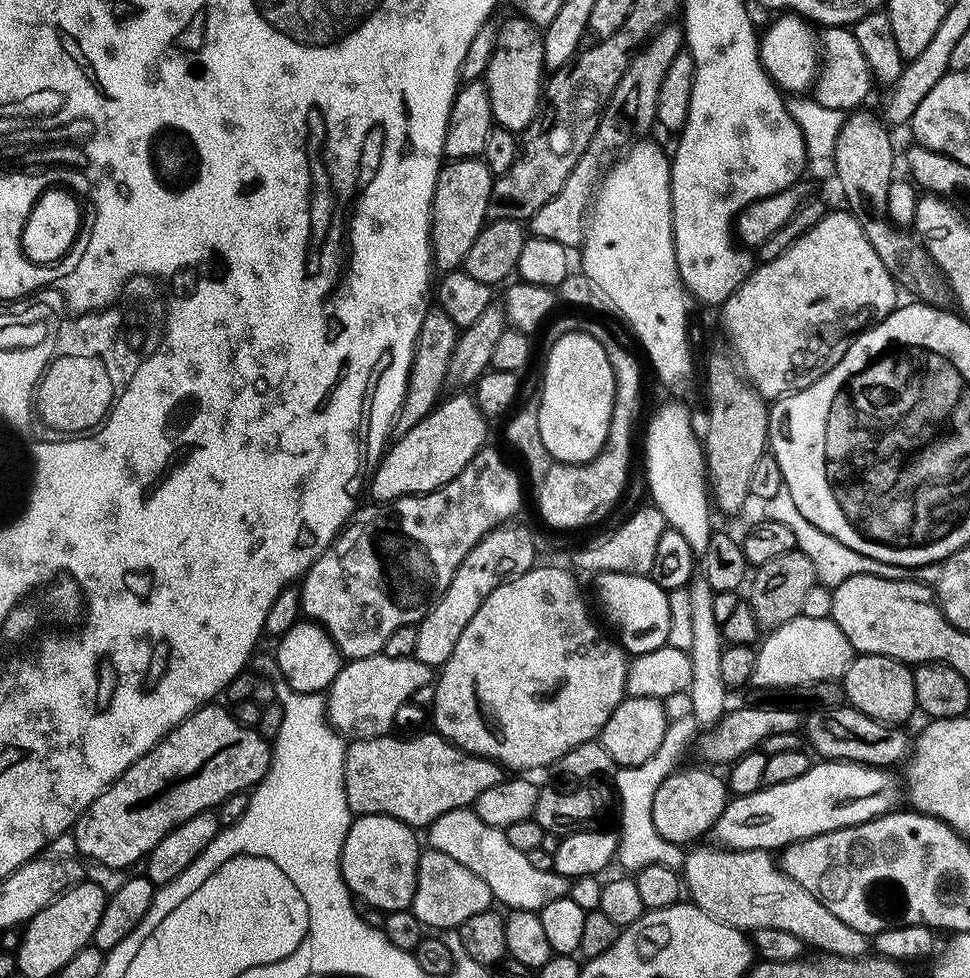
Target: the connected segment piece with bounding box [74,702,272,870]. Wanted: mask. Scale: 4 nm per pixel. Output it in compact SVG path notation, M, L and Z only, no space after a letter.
M209 702L171 728L76 819L76 850L85 861L131 869L186 818L215 810L230 794L248 792L259 784L272 761L269 741L218 705Z

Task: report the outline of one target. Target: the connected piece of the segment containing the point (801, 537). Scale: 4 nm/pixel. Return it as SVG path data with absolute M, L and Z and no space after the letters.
M787 490L779 491L769 498L763 515L769 520L782 523L787 529L793 532L799 552L806 554L810 558L810 562L814 562L816 579L821 585L835 586L855 576L877 576L878 578L886 578L887 580L918 582L919 584L929 586L934 586L940 580L940 564L898 566L890 562L878 562L866 554L858 554L858 550L850 550L850 546L842 546L842 542L838 542L838 538L834 538L830 534L818 530L818 526L814 526L814 522L810 522L810 518L805 518L802 515L802 510L798 510L798 506L794 506L794 498L790 498Z

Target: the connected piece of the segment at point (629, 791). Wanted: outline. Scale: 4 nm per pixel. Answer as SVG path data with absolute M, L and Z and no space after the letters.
M694 722L669 723L662 745L658 746L654 756L638 766L617 769L612 778L620 798L620 828L617 837L617 863L623 871L635 872L648 865L669 866L679 871L683 867L684 850L679 844L668 842L662 838L654 827L653 802L655 791L674 772L691 740L692 743L699 735L699 725Z

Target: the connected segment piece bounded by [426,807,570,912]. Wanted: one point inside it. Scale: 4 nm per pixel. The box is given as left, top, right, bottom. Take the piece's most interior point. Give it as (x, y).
(513, 879)

